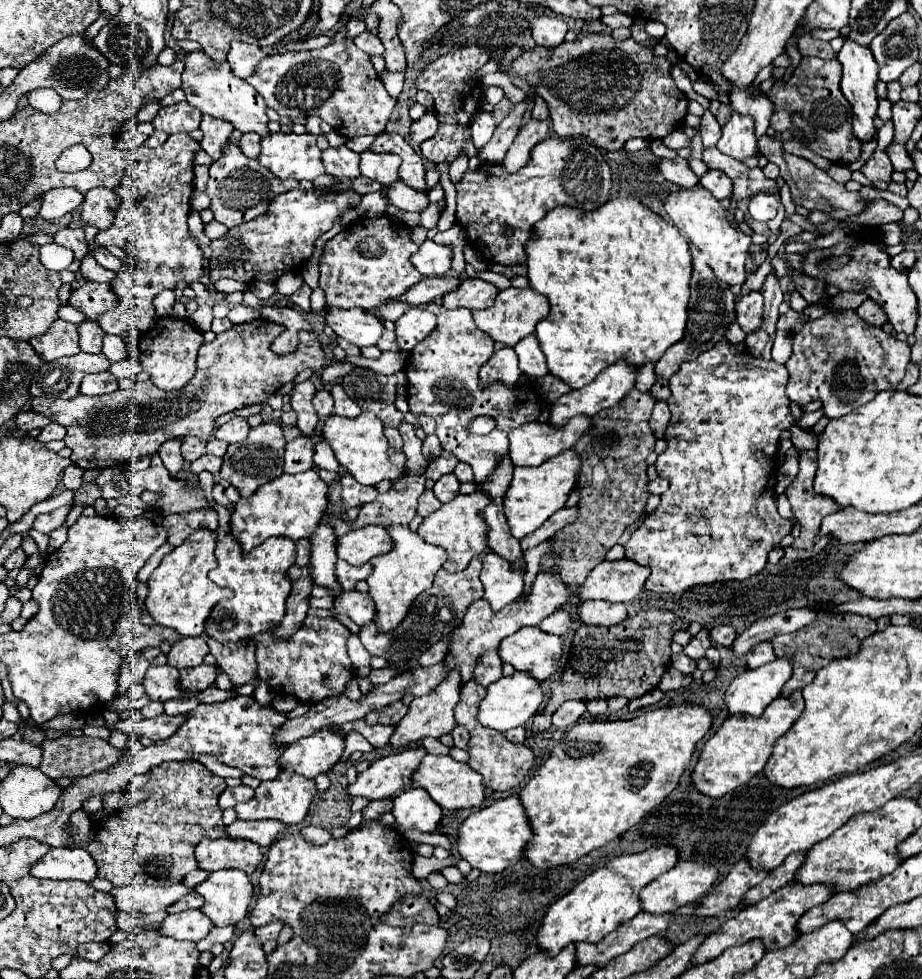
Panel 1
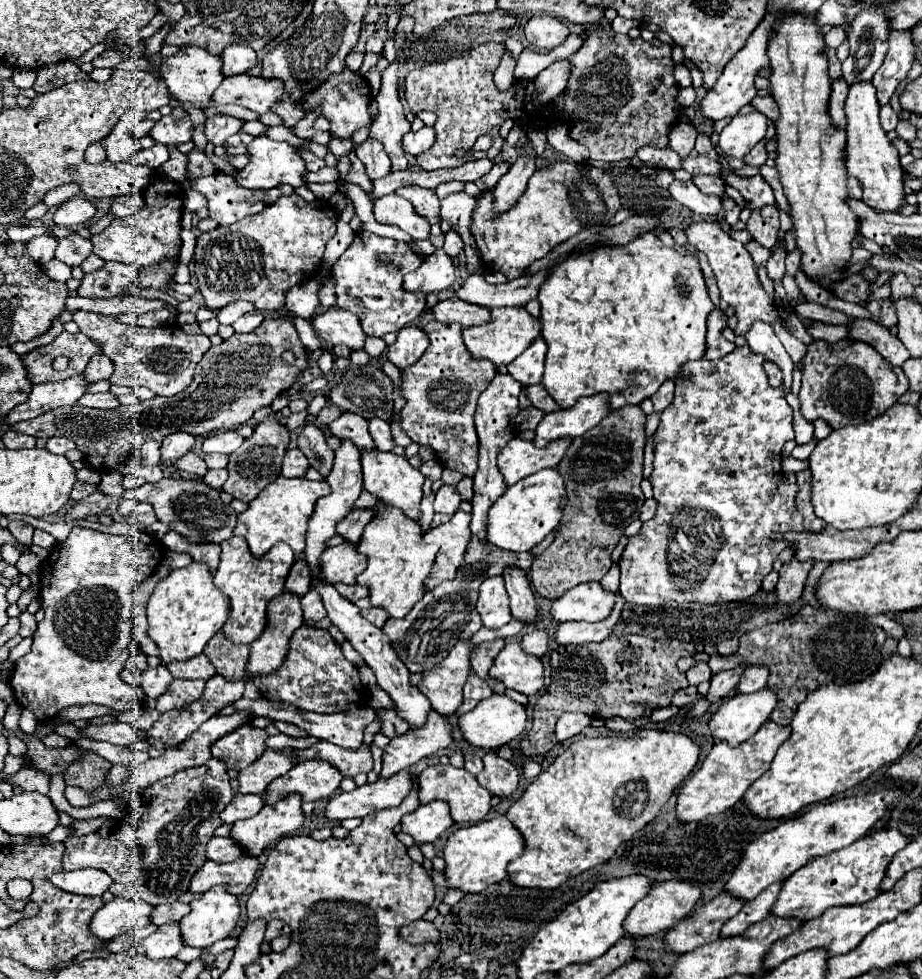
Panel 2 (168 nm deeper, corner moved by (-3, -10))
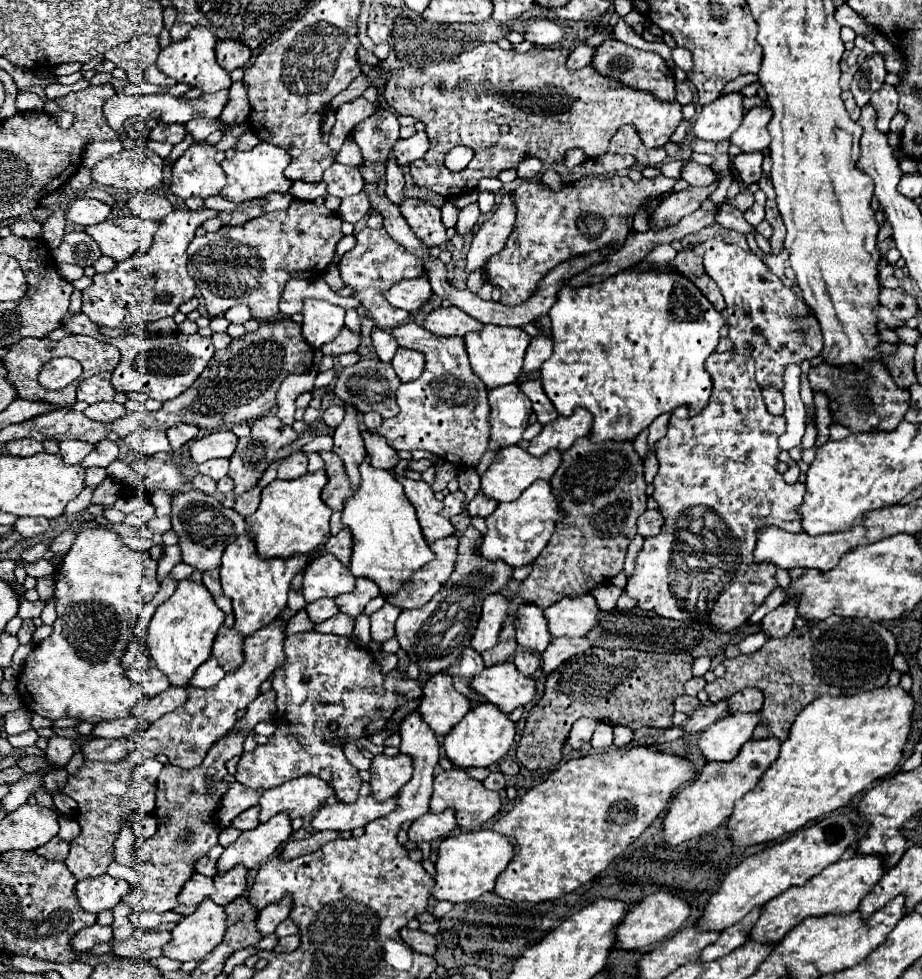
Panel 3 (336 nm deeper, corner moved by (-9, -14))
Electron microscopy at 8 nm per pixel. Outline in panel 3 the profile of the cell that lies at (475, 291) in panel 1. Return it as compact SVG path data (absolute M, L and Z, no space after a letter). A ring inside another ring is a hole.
M436 308L428 314L424 328L428 328L432 334L438 336L466 336L468 332L480 332L484 324L478 320L472 320L466 312L460 312L460 308Z

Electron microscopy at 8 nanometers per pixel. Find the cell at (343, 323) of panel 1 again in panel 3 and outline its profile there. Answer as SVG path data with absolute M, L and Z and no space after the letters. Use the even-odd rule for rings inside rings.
M306 300L302 332L310 346L320 348L332 342L344 328L344 308L322 300Z

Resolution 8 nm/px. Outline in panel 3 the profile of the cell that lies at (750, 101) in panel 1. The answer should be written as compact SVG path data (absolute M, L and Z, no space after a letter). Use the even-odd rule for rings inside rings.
M754 152L754 154L738 154L734 156L734 166L736 170L740 172L744 184L752 184L752 182L758 182L762 178L762 160L764 160L764 154L762 152Z

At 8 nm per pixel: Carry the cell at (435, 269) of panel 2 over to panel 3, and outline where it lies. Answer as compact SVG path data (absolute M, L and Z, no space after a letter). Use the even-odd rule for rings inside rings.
M420 276L420 278L412 278L412 280L404 280L404 282L394 284L386 296L392 306L414 312L420 306L424 306L432 294L434 292L432 292L430 280L426 276Z

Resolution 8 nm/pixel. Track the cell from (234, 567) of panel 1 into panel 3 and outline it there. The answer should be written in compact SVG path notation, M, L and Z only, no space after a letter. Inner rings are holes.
M242 534L232 544L228 544L220 564L220 582L224 594L232 598L232 610L236 618L232 628L244 636L250 636L252 632L268 626L284 610L290 582L294 574L304 568L306 562L308 558L304 554L296 554L290 558L262 560L258 558L256 546L248 534Z

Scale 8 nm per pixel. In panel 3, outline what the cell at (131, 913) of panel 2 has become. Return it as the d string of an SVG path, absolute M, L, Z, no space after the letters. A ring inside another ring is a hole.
M94 924L94 926L90 926L90 928L80 930L80 932L72 938L72 946L74 946L74 950L84 952L84 950L90 950L90 948L94 948L96 944L102 944L102 942L108 942L108 940L112 940L112 926Z

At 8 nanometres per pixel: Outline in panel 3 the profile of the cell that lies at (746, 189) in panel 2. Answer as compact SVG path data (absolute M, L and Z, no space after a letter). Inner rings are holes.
M760 190L760 194L754 194L754 204L744 212L744 216L756 228L764 220L764 214L766 214L766 194Z

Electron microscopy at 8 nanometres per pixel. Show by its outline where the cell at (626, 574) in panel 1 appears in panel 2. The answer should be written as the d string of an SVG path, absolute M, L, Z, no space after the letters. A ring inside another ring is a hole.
M586 582L556 598L550 614L556 622L600 622L610 616L614 598L598 582Z

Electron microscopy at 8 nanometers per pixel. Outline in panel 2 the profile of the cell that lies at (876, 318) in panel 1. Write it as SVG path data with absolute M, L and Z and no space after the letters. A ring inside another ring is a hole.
M870 298L870 302L868 302L866 308L874 314L874 320L880 322L880 324L884 324L886 328L892 328L898 322L896 308L894 308L894 300L892 298L882 298L882 300Z

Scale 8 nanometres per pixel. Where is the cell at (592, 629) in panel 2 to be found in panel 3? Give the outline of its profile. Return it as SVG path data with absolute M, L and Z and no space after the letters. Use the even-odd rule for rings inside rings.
M570 636L554 638L542 654L542 668L546 674L550 674L564 660L568 660L570 656L574 656L582 650L588 650L588 648L592 648L592 642L586 636L582 636L582 638L570 638Z

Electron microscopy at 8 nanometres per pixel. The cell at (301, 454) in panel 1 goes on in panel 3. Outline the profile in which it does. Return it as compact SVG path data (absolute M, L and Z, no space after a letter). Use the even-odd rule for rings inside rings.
M302 452L290 454L288 458L282 460L280 468L278 468L278 478L280 480L294 480L298 476L304 476L308 468L308 458Z

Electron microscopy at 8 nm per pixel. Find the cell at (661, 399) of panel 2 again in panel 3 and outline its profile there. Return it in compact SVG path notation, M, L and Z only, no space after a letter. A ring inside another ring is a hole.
M666 412L664 416L658 416L652 424L650 424L650 436L648 436L648 444L650 448L654 448L654 444L666 434L666 426L668 426L668 420L670 420L670 412Z

